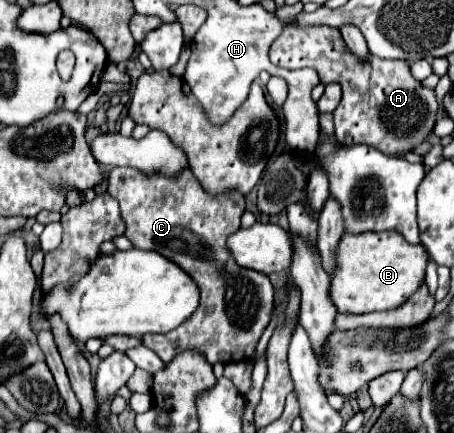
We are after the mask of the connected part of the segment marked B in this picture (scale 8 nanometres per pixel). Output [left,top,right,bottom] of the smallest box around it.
[330,231,428,313]

